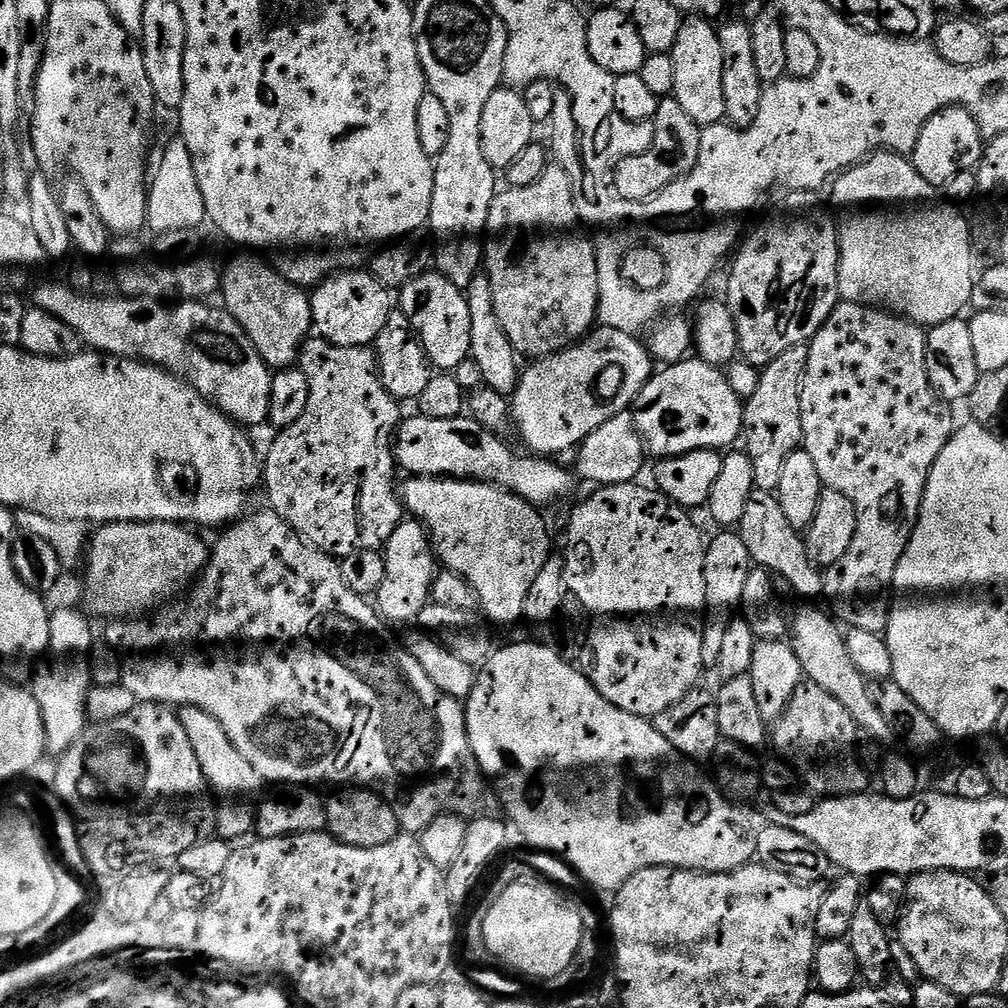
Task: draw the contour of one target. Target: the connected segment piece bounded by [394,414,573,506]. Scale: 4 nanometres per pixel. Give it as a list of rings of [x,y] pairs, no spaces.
[[[419,414],[405,419],[394,436],[394,455],[399,467],[412,476],[443,476],[454,480],[483,480],[497,484],[537,506],[564,500],[572,492],[573,473],[552,458],[539,454],[519,456],[504,445],[495,432],[486,430],[467,415],[426,418]]]

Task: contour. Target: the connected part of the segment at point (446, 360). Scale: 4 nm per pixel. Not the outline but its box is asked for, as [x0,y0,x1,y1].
[398,270,471,374]

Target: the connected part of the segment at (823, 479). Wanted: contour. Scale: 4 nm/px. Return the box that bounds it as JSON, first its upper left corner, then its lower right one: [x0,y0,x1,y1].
[802,302,954,634]

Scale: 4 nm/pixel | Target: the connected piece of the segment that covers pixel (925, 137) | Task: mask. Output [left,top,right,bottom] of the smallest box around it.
[910,108,986,190]

